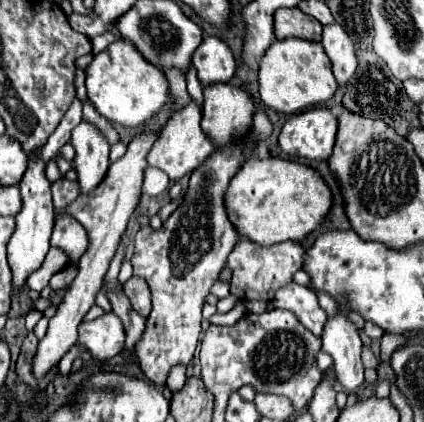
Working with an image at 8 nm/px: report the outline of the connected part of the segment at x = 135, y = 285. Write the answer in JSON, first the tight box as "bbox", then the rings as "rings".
{"bbox":[124,277,152,317],"rings":[[[130,277],[124,283],[124,293],[130,299],[134,311],[140,313],[142,317],[148,317],[148,313],[152,309],[152,301],[150,301],[150,289],[148,289],[146,281],[142,281],[142,277]]]}

